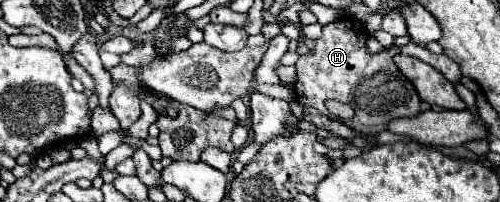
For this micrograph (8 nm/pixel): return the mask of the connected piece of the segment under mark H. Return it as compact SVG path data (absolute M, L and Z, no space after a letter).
M340 16L336 22L324 26L322 38L304 40L310 52L300 56L296 62L296 96L302 106L312 106L324 116L332 116L326 108L326 100L344 102L354 110L354 116L350 120L340 120L342 124L360 134L378 134L386 130L390 120L418 116L422 102L410 80L394 66L392 58L400 52L400 48L390 46L372 54L366 48L367 34L360 20Z

